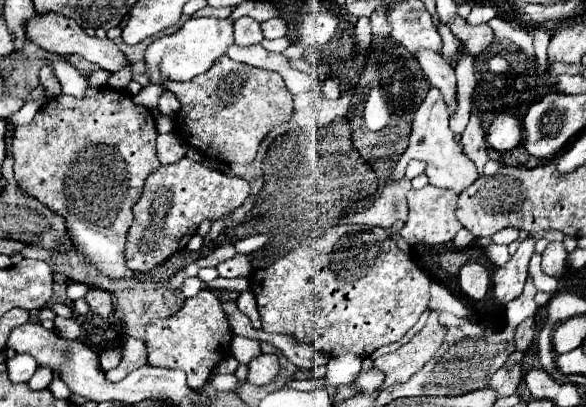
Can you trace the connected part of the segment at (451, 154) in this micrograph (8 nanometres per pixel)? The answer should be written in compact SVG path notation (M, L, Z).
M430 87L428 97L424 99L424 103L414 113L410 143L408 143L408 149L404 151L393 171L393 177L390 178L392 181L399 181L405 176L405 169L411 159L426 161L426 165L428 165L426 175L428 175L428 181L432 185L446 187L446 189L452 189L456 193L464 191L468 185L472 185L478 179L474 163L462 153L454 133L448 127L448 117L450 115L446 111L446 103L444 103L442 93L436 87Z

